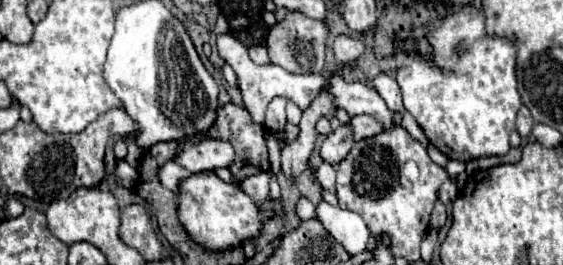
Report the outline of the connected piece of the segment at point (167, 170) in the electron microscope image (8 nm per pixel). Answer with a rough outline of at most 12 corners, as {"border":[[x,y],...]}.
{"border":[[168,160],[158,168],[158,180],[164,188],[178,190],[178,180],[192,172]]}

